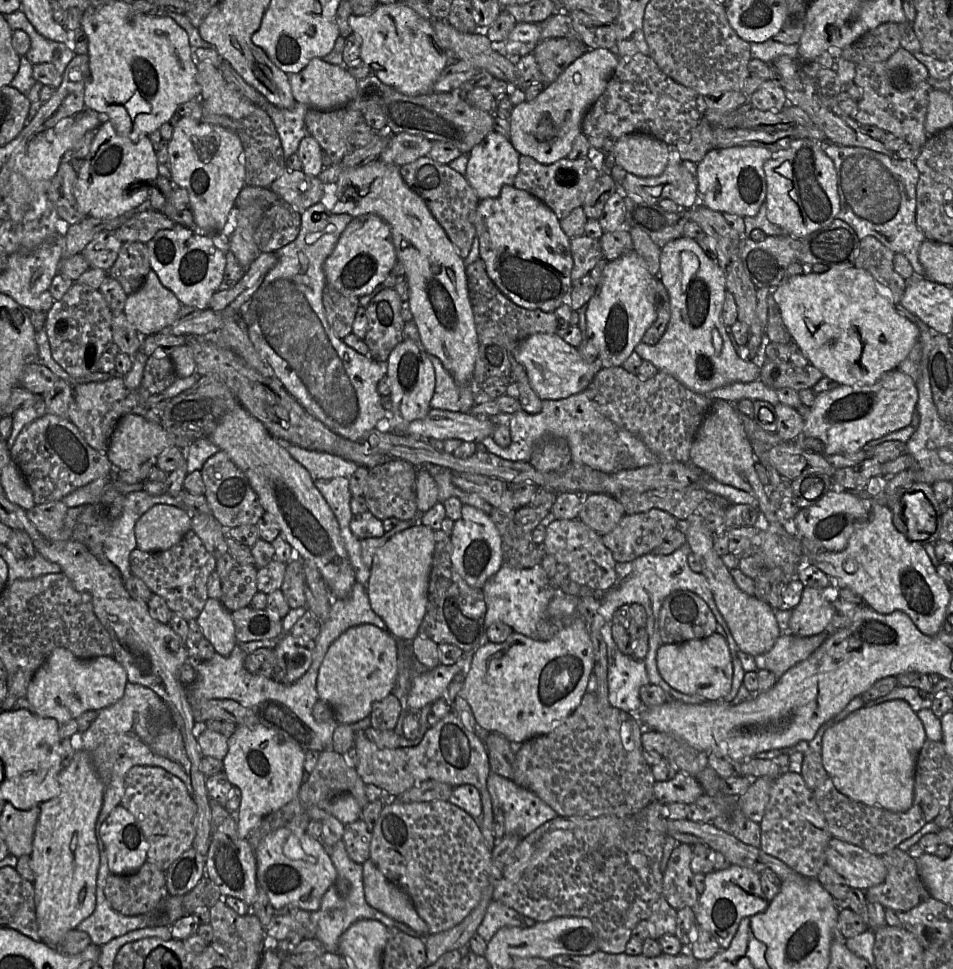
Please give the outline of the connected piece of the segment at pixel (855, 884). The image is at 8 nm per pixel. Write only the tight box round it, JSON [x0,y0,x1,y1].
[826,837,887,891]

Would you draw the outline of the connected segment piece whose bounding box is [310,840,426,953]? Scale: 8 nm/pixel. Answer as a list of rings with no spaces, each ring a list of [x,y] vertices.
[[[342,840],[334,845],[331,861],[337,870],[337,879],[324,894],[319,910],[310,913],[311,921],[316,928],[315,938],[323,943],[327,952],[339,953],[339,939],[341,935],[360,920],[379,921],[388,928],[395,927],[407,935],[419,938],[425,942],[426,936],[420,935],[408,925],[388,917],[367,903],[364,894],[362,865],[350,859]]]

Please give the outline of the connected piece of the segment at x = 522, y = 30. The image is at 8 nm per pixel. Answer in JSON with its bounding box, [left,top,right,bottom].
[492,23,541,58]

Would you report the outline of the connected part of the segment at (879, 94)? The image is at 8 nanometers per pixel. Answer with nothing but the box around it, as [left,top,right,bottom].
[853,62,932,148]

